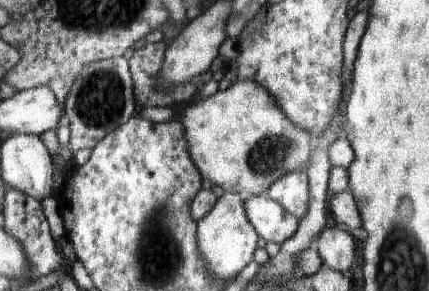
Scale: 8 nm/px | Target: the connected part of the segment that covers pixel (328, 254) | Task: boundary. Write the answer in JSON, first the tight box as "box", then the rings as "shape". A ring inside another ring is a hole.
{"box":[314,224,355,275],"shape":[[[329,224],[317,236],[314,245],[325,267],[347,275],[355,258],[355,241],[349,233]]]}

